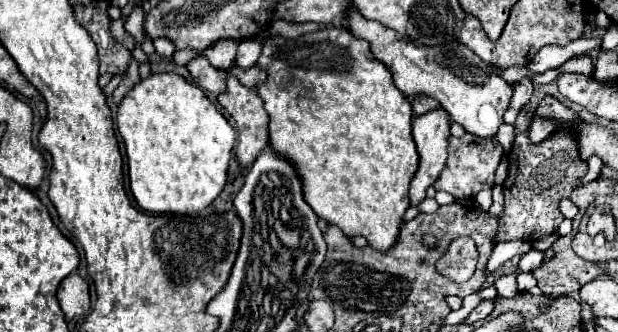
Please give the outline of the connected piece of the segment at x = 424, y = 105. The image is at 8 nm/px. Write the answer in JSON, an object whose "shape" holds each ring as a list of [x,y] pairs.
{"shape":[[[419,94],[417,98],[413,98],[413,100],[411,100],[411,106],[413,106],[413,110],[415,110],[415,116],[421,116],[421,114],[425,114],[425,112],[429,112],[429,110],[441,108],[441,104],[439,104],[437,100],[433,100],[431,96],[425,96],[425,94]]]}

